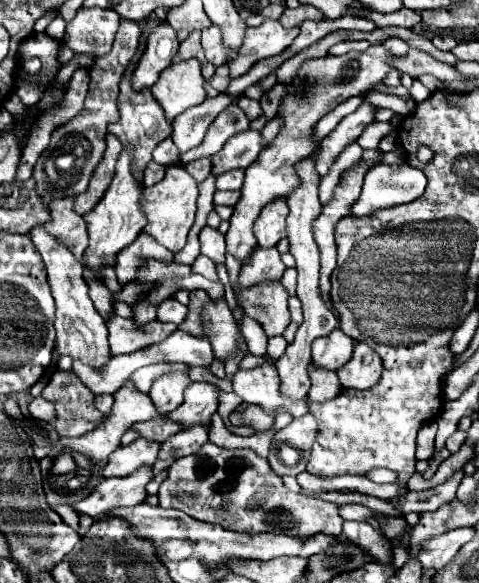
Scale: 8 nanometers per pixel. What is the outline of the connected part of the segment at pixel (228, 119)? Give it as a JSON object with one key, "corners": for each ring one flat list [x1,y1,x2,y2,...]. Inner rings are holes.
{"corners":[[229,105,210,125,203,142,191,149,189,153,181,155,181,163,185,165,191,159,200,159,201,157,214,155,230,137,247,131,249,123,251,123,249,117,237,105]]}

